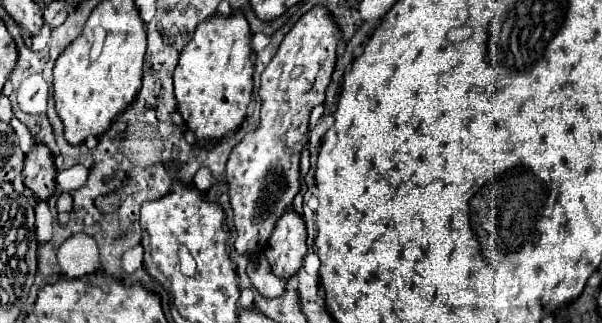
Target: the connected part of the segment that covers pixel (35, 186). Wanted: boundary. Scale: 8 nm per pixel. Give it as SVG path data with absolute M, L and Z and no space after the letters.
M34 144L26 154L22 178L26 188L30 188L38 200L48 200L56 188L56 166L54 156L44 144Z

